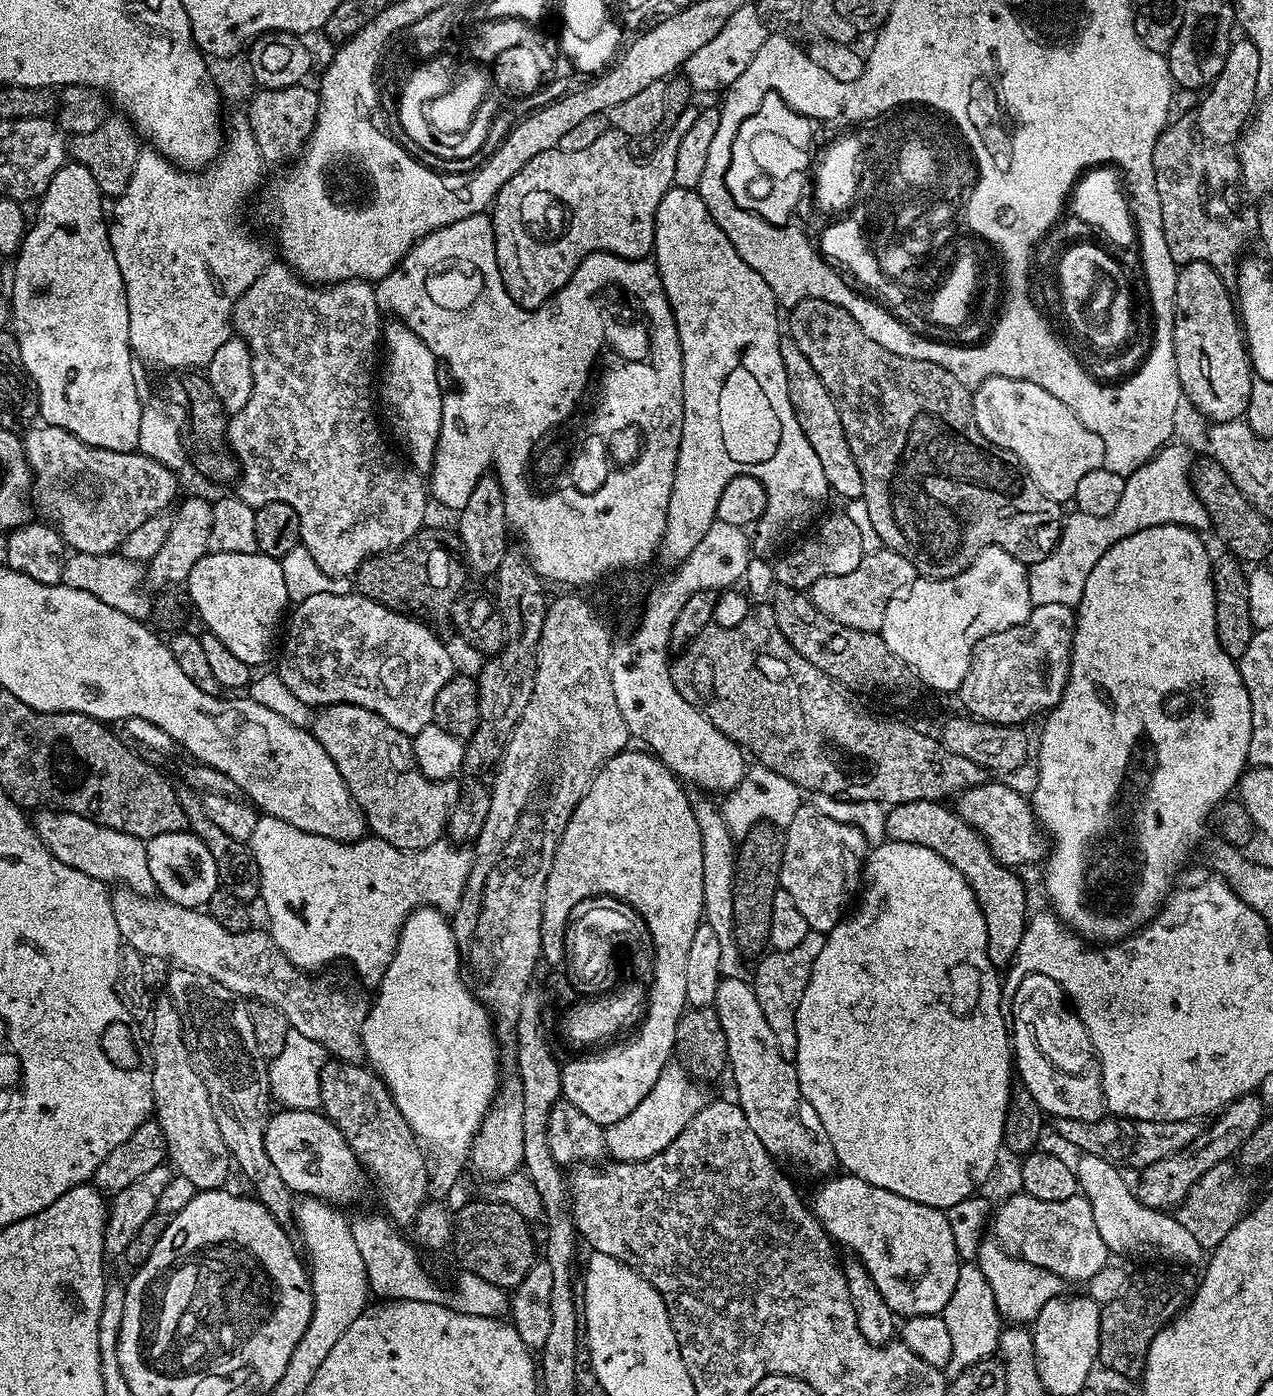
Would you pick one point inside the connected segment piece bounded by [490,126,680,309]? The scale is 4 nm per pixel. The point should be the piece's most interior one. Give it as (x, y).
(561, 206)

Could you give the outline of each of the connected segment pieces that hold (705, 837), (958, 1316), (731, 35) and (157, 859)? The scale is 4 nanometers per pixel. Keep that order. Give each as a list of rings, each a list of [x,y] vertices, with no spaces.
[[[698,798],[692,800],[694,818],[698,818],[698,830],[702,834],[703,923],[714,929],[718,938],[718,947],[722,949],[721,977],[740,976],[743,973],[745,961],[734,942],[734,878],[736,877],[738,844],[726,826],[723,811],[718,807],[717,801],[715,804],[712,801],[715,799],[704,799],[708,800],[698,800]]]
[[[966,1262],[961,1265],[958,1283],[941,1316],[946,1322],[946,1330],[949,1331],[951,1340],[951,1357],[944,1367],[947,1379],[956,1378],[970,1365],[989,1359],[999,1349],[1004,1320],[997,1310],[997,1303],[994,1302],[993,1290],[990,1289],[990,1284],[986,1282],[978,1264]]]
[[[749,2],[730,16],[729,21],[710,42],[706,42],[687,59],[682,69],[683,75],[686,74],[689,84],[700,92],[725,91],[745,72],[769,35],[768,28],[758,16],[755,3]]]
[[[191,831],[175,832],[174,834],[158,834],[146,843],[146,862],[150,862],[150,878],[154,878],[156,892],[163,899],[183,908],[203,909],[220,884],[220,875],[216,869],[214,858],[210,858],[210,850]]]

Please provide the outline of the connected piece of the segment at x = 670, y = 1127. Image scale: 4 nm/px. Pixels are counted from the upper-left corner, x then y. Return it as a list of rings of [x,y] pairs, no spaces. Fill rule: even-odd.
[[[669,1062],[662,1070],[658,1082],[626,1118],[622,1118],[617,1124],[610,1124],[604,1128],[604,1146],[607,1155],[613,1161],[645,1160],[670,1146],[678,1134],[698,1113],[704,1109],[706,1097],[693,1077],[688,1075],[683,1064],[679,1062]]]

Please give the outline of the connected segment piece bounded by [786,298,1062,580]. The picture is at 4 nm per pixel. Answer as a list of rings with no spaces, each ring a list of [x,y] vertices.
[[[806,298],[802,302],[791,305],[789,312],[792,313],[789,314],[788,320],[786,316],[787,335],[798,346],[798,350],[806,354],[810,366],[814,366],[814,374],[822,378],[822,386],[830,390],[838,406],[838,418],[842,418],[842,430],[846,430],[846,442],[850,442],[850,454],[854,454],[854,462],[858,462],[858,470],[862,473],[864,487],[862,498],[866,502],[866,510],[870,510],[870,522],[874,522],[874,530],[878,530],[880,543],[887,551],[902,554],[913,564],[921,577],[930,580],[945,580],[962,574],[976,563],[977,552],[981,552],[990,544],[999,544],[1008,552],[1022,554],[1022,559],[1028,566],[1038,563],[1052,553],[1060,537],[1061,517],[1056,517],[1056,512],[1052,509],[1055,507],[1046,503],[1038,486],[1027,472],[1017,471],[1017,476],[1012,473],[1012,464],[1014,468],[1012,453],[1001,448],[999,444],[991,444],[986,434],[978,430],[974,392],[969,385],[958,382],[958,378],[954,378],[950,370],[942,370],[940,364],[922,362],[918,358],[902,358],[902,354],[893,354],[883,346],[878,346],[878,342],[874,342],[874,338],[865,334],[862,326],[858,326],[858,322],[850,318],[850,314],[842,310],[842,306],[834,306],[834,302],[826,302],[822,298]]]

